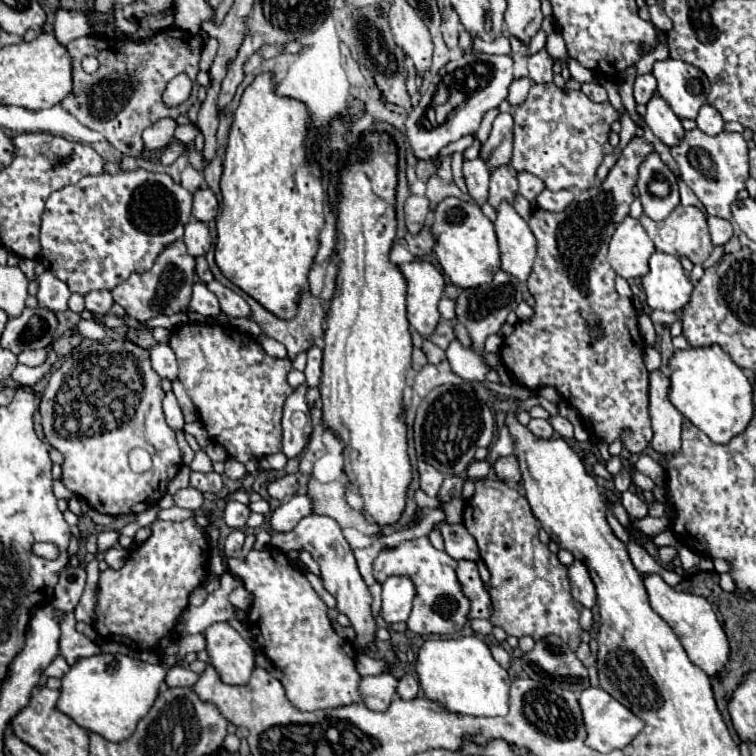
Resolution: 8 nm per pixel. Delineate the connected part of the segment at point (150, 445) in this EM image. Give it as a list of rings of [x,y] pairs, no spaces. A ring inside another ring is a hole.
[[[127,340],[113,342],[111,346],[107,342],[93,342],[87,346],[87,350],[73,352],[67,362],[51,372],[39,404],[45,440],[65,458],[61,466],[61,482],[71,492],[79,494],[79,498],[83,498],[97,512],[111,516],[139,514],[161,500],[161,496],[167,492],[169,478],[173,480],[173,476],[179,472],[181,452],[175,440],[175,432],[165,422],[161,408],[163,396],[165,392],[161,388],[161,378],[151,368],[149,352],[137,344],[133,350],[133,344]],[[133,448],[145,448],[151,454],[153,468],[149,472],[133,474],[133,470],[129,470],[127,456]]]

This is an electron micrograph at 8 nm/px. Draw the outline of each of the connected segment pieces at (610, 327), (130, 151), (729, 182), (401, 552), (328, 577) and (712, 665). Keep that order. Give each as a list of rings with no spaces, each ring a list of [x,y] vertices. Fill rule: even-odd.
[[[635,136],[599,186],[599,194],[589,194],[589,190],[585,190],[559,214],[541,208],[531,214],[529,228],[537,238],[537,258],[527,278],[527,288],[537,304],[533,316],[525,322],[517,322],[511,336],[505,336],[501,348],[503,364],[515,384],[531,390],[553,386],[565,402],[581,414],[583,424],[595,432],[593,436],[609,444],[623,438],[623,446],[633,454],[641,454],[653,436],[649,424],[649,370],[643,364],[645,342],[639,334],[637,310],[631,298],[619,296],[615,290],[615,272],[607,262],[607,246],[617,224],[629,216],[637,168],[651,152],[653,146]]]
[[[169,28],[167,32],[157,34],[155,40],[151,40],[149,44],[135,44],[129,40],[111,40],[97,36],[83,36],[71,40],[67,44],[67,52],[71,56],[73,66],[73,90],[61,102],[61,106],[83,126],[101,132],[119,152],[127,156],[139,156],[143,150],[141,132],[145,128],[149,128],[161,118],[177,118],[181,114],[187,114],[191,106],[199,104],[199,84],[195,82],[195,76],[199,72],[201,50],[193,50],[183,38],[189,38],[187,32]],[[85,56],[93,56],[99,60],[99,70],[95,74],[83,72],[81,60]],[[181,72],[185,72],[193,80],[191,98],[179,108],[167,108],[161,100],[161,94],[167,82]]]
[[[699,128],[685,132],[681,144],[671,148],[671,156],[679,164],[683,182],[693,190],[693,194],[703,202],[711,216],[731,218],[731,204],[737,194],[745,188],[749,178],[749,160],[747,160],[747,142],[741,134],[721,132],[717,136],[709,136]]]
[[[427,536],[405,540],[399,546],[385,546],[373,562],[373,576],[381,584],[389,576],[409,576],[415,584],[413,610],[407,620],[407,628],[415,634],[453,634],[459,632],[469,620],[469,598],[463,594],[461,582],[455,576],[457,560],[445,550],[433,548]]]
[[[311,514],[307,518],[303,518],[293,530],[289,532],[279,532],[273,534],[271,544],[275,548],[279,548],[281,552],[289,552],[289,550],[307,550],[315,562],[321,568],[323,574],[323,584],[325,588],[337,598],[337,610],[341,614],[345,614],[351,620],[351,628],[355,630],[355,640],[353,646],[357,648],[357,652],[367,652],[367,650],[375,650],[375,634],[377,634],[377,622],[371,614],[371,594],[357,570],[357,562],[353,556],[351,546],[347,544],[341,526],[329,518],[329,516],[319,516],[319,514]]]
[[[645,574],[643,580],[645,580],[645,588],[647,588],[653,610],[673,628],[673,632],[681,640],[687,656],[691,658],[691,662],[697,664],[699,668],[703,668],[709,676],[717,674],[727,664],[729,642],[727,642],[727,636],[725,636],[721,624],[717,622],[717,616],[713,614],[713,610],[709,606],[709,602],[703,596],[677,592],[675,588],[665,584],[665,580],[659,574]]]

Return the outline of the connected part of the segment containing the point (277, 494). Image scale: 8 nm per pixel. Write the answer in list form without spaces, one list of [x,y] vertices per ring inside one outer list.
[[[287,474],[287,476],[283,476],[283,478],[277,478],[277,480],[273,480],[273,482],[269,482],[269,486],[267,486],[267,492],[269,492],[269,496],[271,498],[277,498],[277,500],[289,500],[295,492],[297,492],[297,488],[299,488],[299,484],[297,484],[297,476],[295,474]]]

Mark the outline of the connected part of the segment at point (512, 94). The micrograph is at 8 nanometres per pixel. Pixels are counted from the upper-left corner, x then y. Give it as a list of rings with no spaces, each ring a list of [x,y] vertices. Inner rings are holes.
[[[521,78],[521,80],[513,80],[513,84],[509,86],[509,94],[507,94],[507,102],[515,108],[519,104],[525,102],[525,96],[529,94],[531,88],[531,80],[529,78]]]

